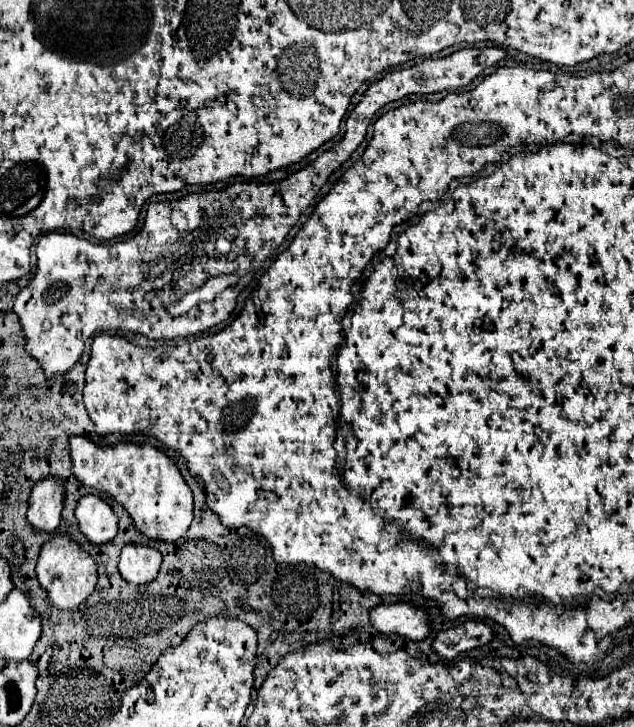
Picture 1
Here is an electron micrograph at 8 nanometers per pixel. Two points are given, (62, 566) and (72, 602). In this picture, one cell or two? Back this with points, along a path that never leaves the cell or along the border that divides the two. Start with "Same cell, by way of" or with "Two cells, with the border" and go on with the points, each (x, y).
Same cell, by way of (66, 584)

